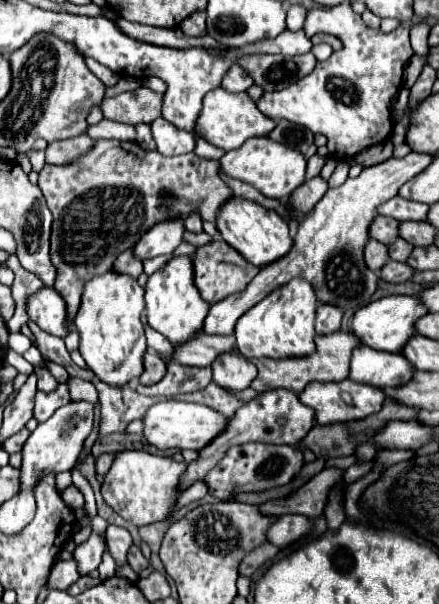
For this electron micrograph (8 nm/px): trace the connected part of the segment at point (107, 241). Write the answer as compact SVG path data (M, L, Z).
M98 139L96 147L80 159L80 163L70 163L68 167L44 165L38 175L38 187L46 199L48 209L52 211L52 263L56 267L56 285L54 289L64 297L68 305L70 319L80 307L80 297L84 283L112 269L116 257L126 249L132 249L138 239L154 225L172 219L186 219L192 213L198 213L202 221L216 221L220 207L232 197L230 187L218 177L218 163L200 159L198 155L178 155L164 157L158 151L146 151L134 141L116 141L116 139Z

